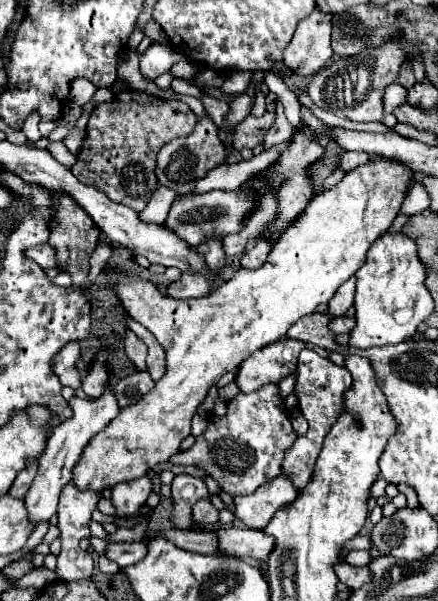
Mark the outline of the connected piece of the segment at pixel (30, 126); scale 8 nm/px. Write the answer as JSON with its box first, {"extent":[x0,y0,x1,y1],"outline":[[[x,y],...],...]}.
{"extent":[22,112,42,143],"outline":[[[36,112],[32,113],[32,115],[29,115],[24,122],[22,132],[25,134],[28,141],[31,143],[35,143],[42,137],[38,128],[39,122],[40,116]]]}

